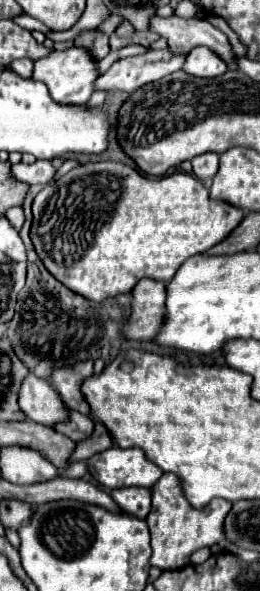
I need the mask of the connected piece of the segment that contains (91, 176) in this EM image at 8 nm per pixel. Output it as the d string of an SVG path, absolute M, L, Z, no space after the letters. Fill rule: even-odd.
M87 162L55 180L55 184L47 184L35 196L29 234L37 256L63 286L91 302L103 302L131 292L141 278L169 282L189 256L209 250L241 218L243 214L235 206L213 202L201 180L191 174L175 172L163 178L145 178L121 162Z

